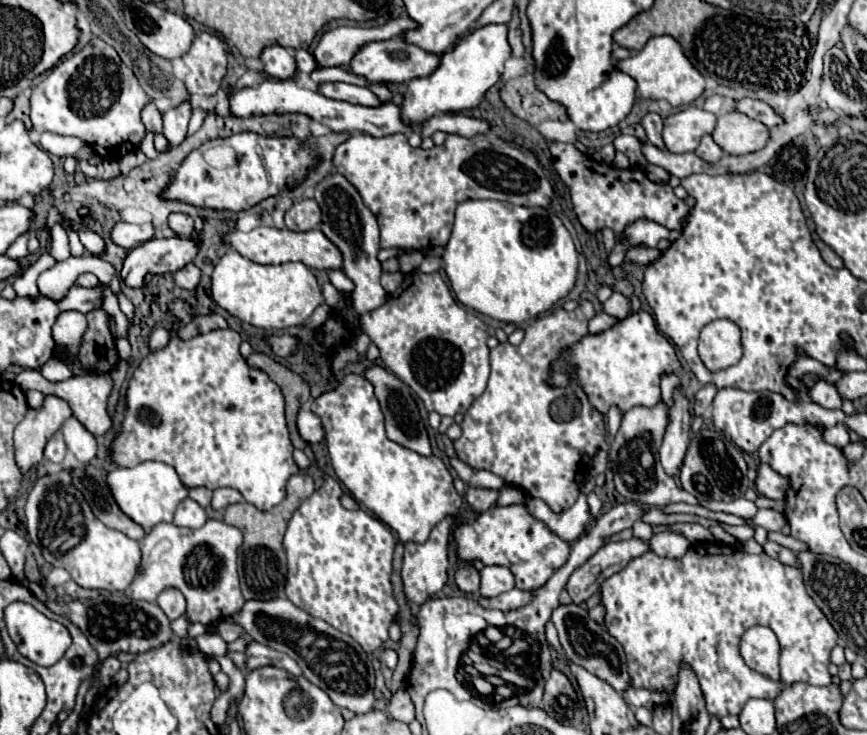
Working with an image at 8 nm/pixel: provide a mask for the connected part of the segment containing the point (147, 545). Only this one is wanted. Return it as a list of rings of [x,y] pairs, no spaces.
[[[210,518],[202,528],[190,530],[190,528],[180,528],[176,524],[158,524],[154,526],[146,538],[140,542],[142,544],[142,564],[140,564],[140,574],[132,582],[132,598],[134,600],[146,600],[154,602],[158,594],[166,588],[176,588],[184,594],[186,598],[186,616],[192,622],[200,622],[204,626],[218,624],[244,606],[244,596],[240,592],[238,584],[238,572],[236,572],[236,556],[238,548],[242,544],[242,532],[230,524],[224,524],[222,520]]]

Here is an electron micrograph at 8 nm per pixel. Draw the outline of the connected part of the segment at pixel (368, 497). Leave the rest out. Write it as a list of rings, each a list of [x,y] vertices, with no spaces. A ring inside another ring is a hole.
[[[348,374],[338,384],[326,392],[322,392],[318,398],[312,400],[312,412],[320,416],[324,430],[326,430],[326,446],[332,460],[332,466],[336,470],[336,476],[342,480],[342,484],[352,492],[352,496],[366,506],[374,516],[378,516],[384,524],[388,524],[400,538],[400,542],[416,542],[424,544],[432,532],[432,528],[450,516],[456,516],[462,506],[462,496],[454,490],[452,476],[444,462],[436,456],[420,456],[408,448],[398,446],[396,442],[386,438],[384,432],[384,416],[380,410],[380,404],[374,396],[374,388],[368,380],[364,380],[358,374]]]

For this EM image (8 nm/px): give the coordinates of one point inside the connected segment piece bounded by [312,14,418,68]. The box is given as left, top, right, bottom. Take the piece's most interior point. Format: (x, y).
(336, 48)

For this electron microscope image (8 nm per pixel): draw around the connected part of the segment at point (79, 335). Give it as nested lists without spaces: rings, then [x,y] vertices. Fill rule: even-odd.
[[[60,312],[60,316],[52,326],[56,348],[62,350],[62,354],[56,358],[62,360],[74,372],[74,376],[86,374],[86,368],[78,362],[80,340],[84,338],[86,328],[88,328],[88,322],[82,312]]]

